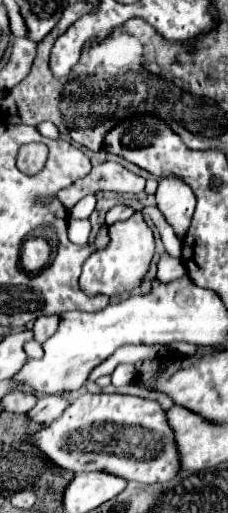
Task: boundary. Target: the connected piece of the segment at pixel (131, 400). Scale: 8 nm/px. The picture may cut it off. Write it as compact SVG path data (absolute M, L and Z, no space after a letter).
M81 394L57 420L35 432L31 444L37 446L49 462L73 474L107 472L139 484L155 484L169 482L179 472L175 438L171 426L167 426L165 410L159 402L137 396Z

